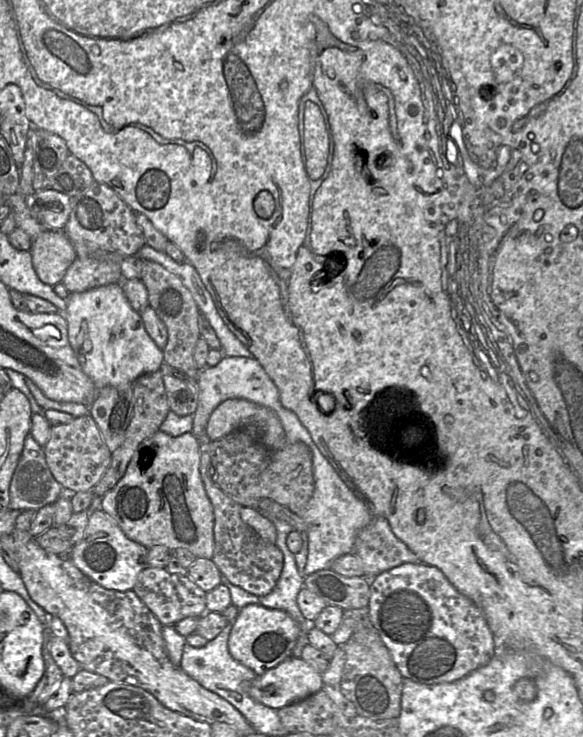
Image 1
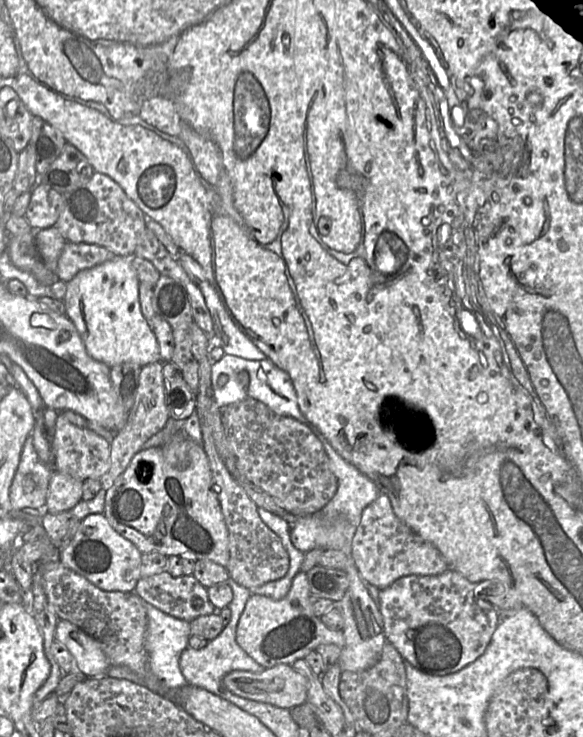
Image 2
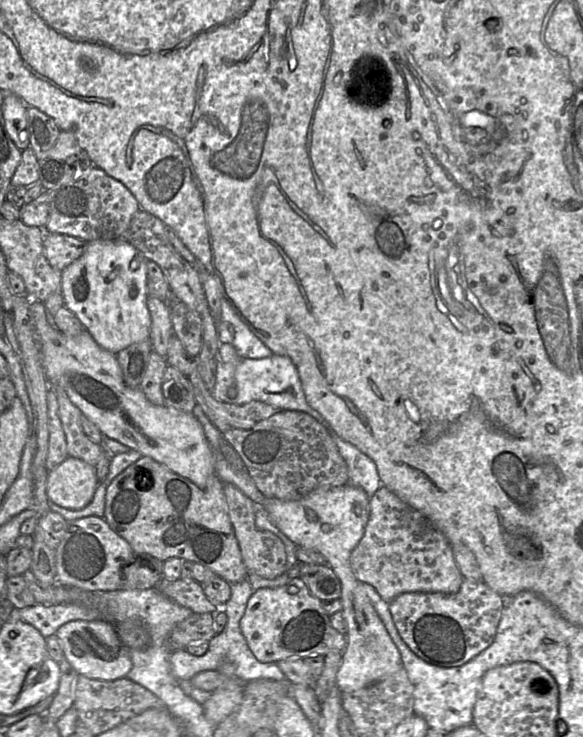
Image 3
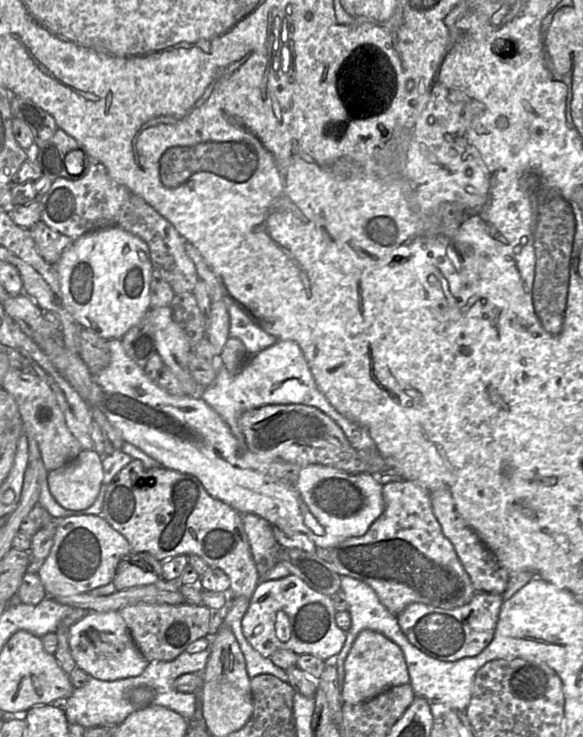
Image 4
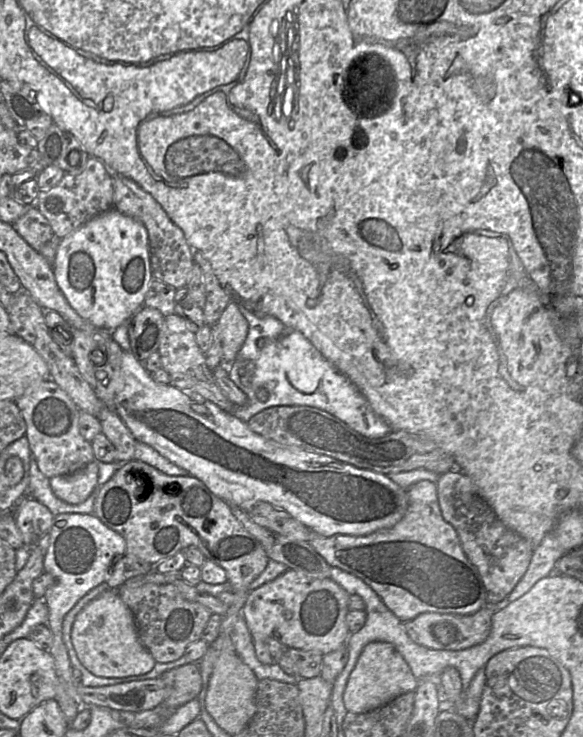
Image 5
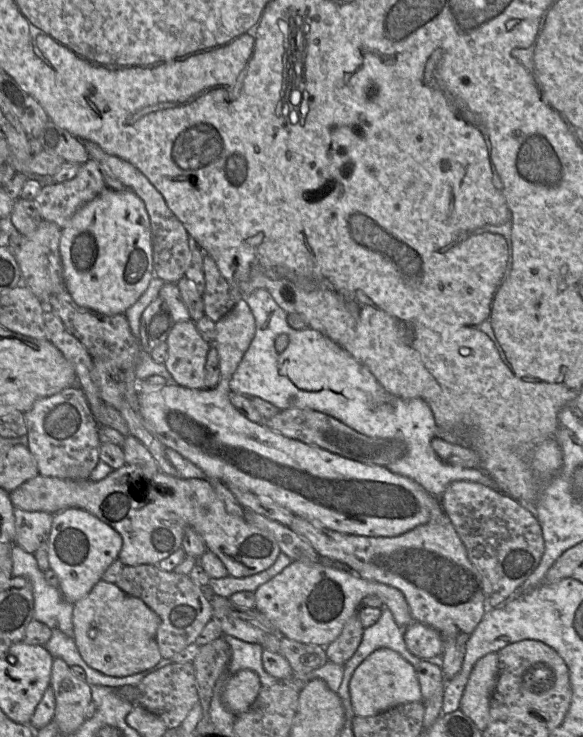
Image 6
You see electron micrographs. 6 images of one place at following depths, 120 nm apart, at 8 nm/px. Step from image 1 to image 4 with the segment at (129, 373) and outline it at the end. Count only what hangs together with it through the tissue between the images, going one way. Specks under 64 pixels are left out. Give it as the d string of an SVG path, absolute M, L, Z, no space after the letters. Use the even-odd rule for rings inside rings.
M118 225L93 230L77 239L55 264L66 309L82 325L104 339L121 339L150 310L150 281L153 270L147 244Z

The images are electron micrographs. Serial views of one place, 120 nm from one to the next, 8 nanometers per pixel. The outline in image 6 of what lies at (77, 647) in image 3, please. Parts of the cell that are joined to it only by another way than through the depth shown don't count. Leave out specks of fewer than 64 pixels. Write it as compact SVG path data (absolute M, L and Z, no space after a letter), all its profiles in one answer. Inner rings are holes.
M100 580L92 590L74 604L74 641L84 661L98 672L112 677L131 676L157 665L162 656L156 641L159 616L141 599L127 595L115 583Z

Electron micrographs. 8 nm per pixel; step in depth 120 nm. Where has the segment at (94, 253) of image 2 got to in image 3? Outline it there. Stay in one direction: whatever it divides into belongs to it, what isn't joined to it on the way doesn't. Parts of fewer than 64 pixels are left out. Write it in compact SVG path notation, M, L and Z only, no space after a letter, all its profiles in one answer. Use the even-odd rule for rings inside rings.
M44 232L43 248L46 259L55 269L62 271L84 252L86 242L73 236Z

